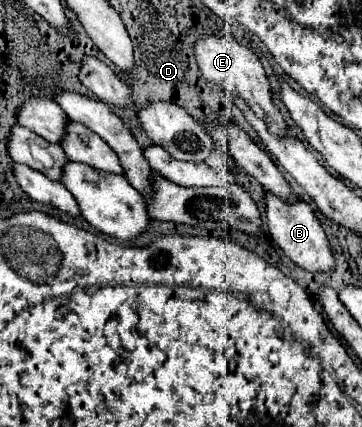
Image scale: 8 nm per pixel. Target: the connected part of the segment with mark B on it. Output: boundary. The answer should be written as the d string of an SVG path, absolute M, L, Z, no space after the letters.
M266 194L266 218L268 218L268 228L270 236L276 240L276 244L282 248L282 252L300 268L308 272L332 272L336 268L332 248L328 244L328 238L314 214L314 210L298 200L294 204L286 204L274 194Z

